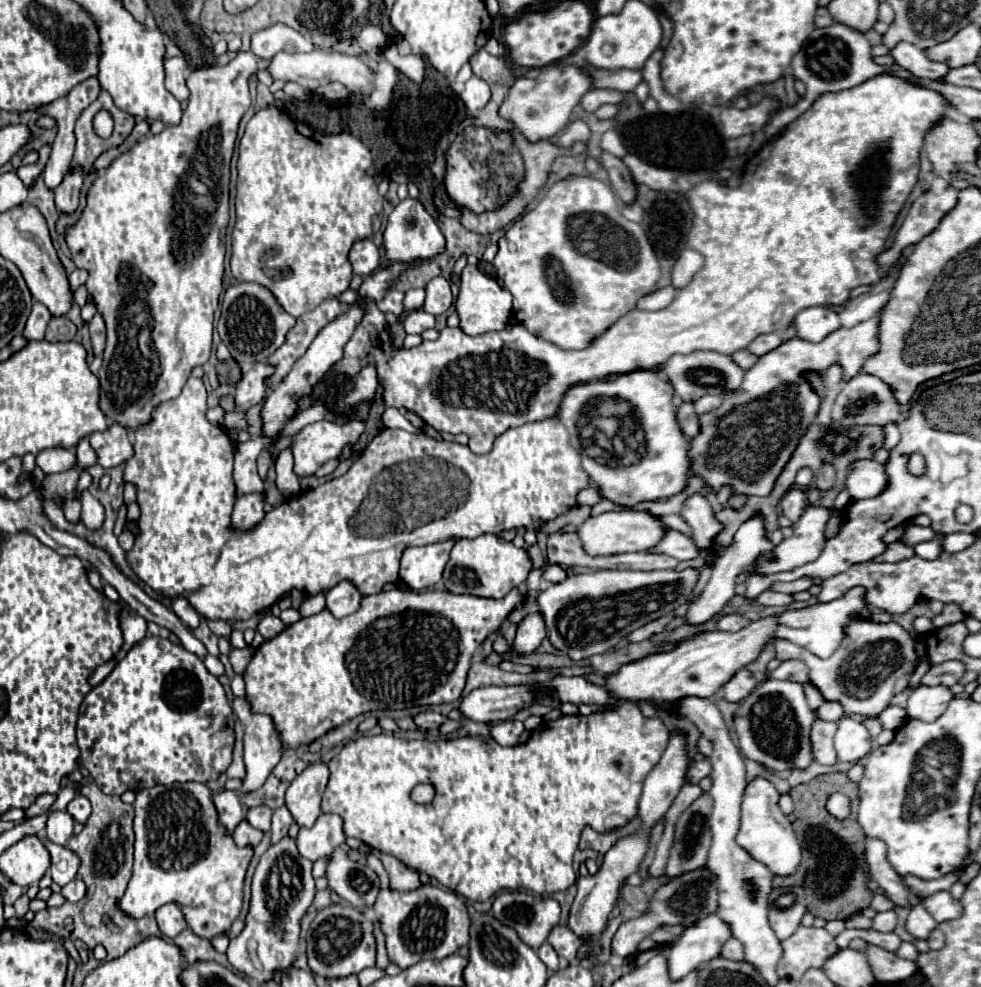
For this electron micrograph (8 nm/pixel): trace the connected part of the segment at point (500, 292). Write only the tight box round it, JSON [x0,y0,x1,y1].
[457,264,511,336]

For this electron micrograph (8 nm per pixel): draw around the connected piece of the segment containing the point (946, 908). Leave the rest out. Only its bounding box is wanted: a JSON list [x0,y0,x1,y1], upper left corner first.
[923,892,961,922]

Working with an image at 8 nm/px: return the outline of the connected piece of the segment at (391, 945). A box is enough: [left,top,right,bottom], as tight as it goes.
[373,884,471,970]

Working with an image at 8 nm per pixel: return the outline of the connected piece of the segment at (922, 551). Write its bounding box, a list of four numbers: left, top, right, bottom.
[913,532,945,560]

